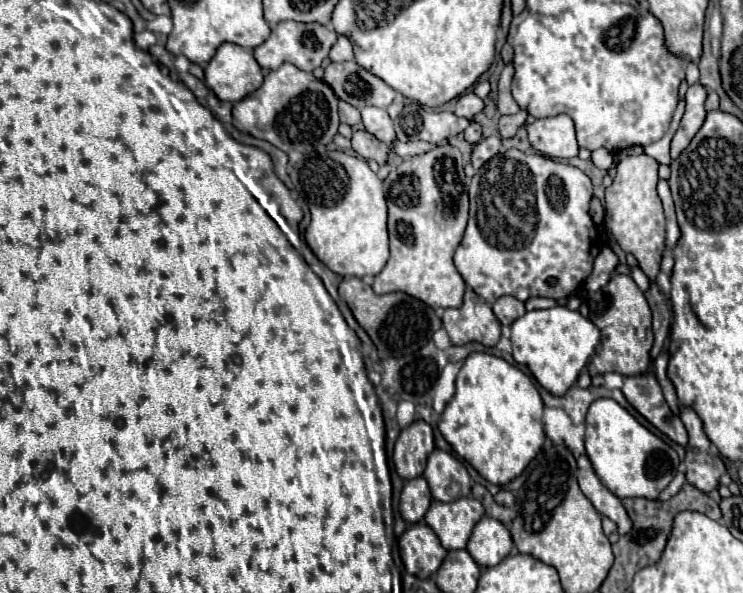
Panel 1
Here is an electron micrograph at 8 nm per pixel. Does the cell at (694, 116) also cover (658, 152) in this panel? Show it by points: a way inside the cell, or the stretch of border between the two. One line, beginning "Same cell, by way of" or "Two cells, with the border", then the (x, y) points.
Two cells, with the border (673, 159), (670, 156), (670, 144), (673, 140), (674, 134), (677, 132), (677, 129), (679, 128), (682, 116), (684, 115), (685, 101)

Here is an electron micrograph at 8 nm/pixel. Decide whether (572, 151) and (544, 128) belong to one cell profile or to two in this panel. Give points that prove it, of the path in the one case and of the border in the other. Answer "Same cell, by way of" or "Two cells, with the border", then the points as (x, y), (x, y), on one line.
Same cell, by way of (558, 138)

